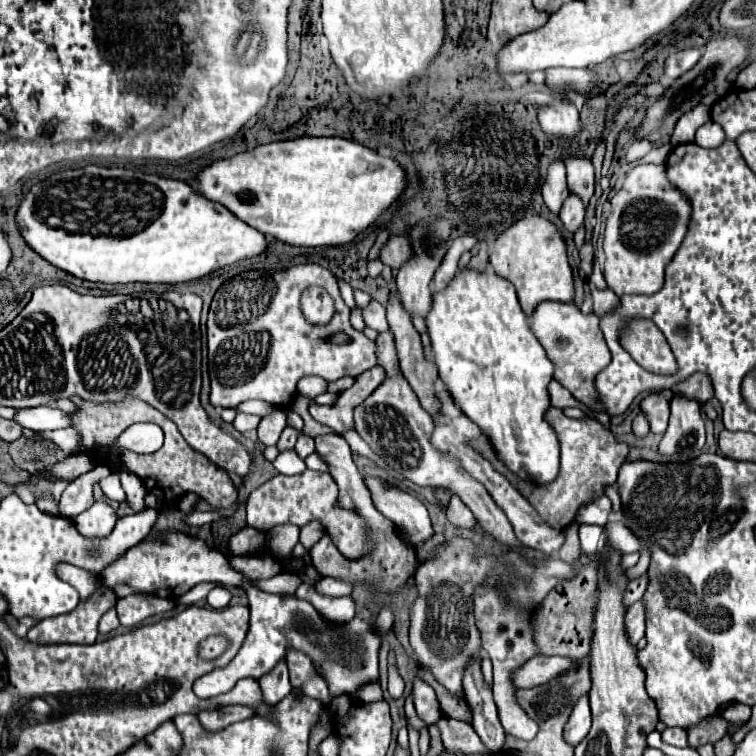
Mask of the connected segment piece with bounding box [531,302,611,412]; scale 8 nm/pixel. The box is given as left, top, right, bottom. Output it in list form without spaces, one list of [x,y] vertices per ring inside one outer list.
[[[545,302],[539,304],[537,314],[531,320],[531,330],[545,348],[549,360],[555,364],[553,378],[561,382],[581,404],[589,406],[595,412],[605,412],[595,402],[595,382],[593,382],[595,376],[611,362],[611,352],[599,328],[599,318],[595,314],[583,316],[575,304]]]

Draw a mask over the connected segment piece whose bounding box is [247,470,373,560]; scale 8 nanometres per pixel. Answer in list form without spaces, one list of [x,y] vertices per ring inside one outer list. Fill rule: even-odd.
[[[305,470],[297,476],[281,476],[277,474],[269,482],[261,484],[257,490],[253,490],[247,498],[247,524],[257,530],[271,530],[279,524],[297,524],[303,526],[309,520],[321,520],[325,530],[335,540],[341,554],[347,558],[361,558],[373,550],[373,542],[367,534],[365,522],[359,514],[349,510],[337,508],[337,484],[327,472],[313,472]]]

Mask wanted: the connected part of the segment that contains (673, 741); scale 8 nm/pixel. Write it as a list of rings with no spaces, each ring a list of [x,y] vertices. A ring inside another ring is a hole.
[[[665,728],[665,732],[661,734],[663,740],[671,746],[679,746],[679,748],[685,748],[689,746],[687,742],[687,732],[683,728]]]

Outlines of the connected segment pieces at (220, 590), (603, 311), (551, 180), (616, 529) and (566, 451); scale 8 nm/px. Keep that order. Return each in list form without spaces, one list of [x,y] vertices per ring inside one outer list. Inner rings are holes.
[[[217,585],[207,596],[211,608],[225,608],[232,598],[230,591],[222,585]]]
[[[593,288],[591,294],[593,294],[593,310],[595,310],[595,314],[599,318],[607,316],[611,310],[615,310],[619,306],[619,298],[611,290],[597,290],[597,288]]]
[[[563,162],[551,164],[549,172],[547,172],[547,180],[543,184],[543,200],[545,200],[547,208],[553,212],[553,216],[559,216],[561,206],[567,196],[569,196],[569,190],[567,190],[567,182],[565,182],[565,166],[563,166]]]
[[[609,522],[607,536],[609,536],[609,544],[613,544],[613,548],[621,548],[621,552],[625,554],[641,550],[641,540],[623,522]]]
[[[549,408],[545,416],[559,436],[561,470],[557,480],[549,488],[537,488],[537,492],[529,492],[529,496],[525,498],[537,508],[543,520],[549,520],[549,524],[553,524],[553,528],[567,528],[573,522],[579,506],[601,498],[605,494],[605,486],[613,486],[617,482],[619,468],[627,460],[631,446],[619,442],[613,432],[597,420],[567,418],[559,408]]]

